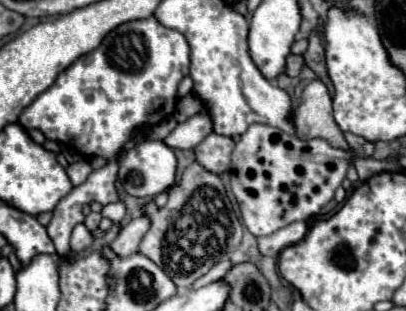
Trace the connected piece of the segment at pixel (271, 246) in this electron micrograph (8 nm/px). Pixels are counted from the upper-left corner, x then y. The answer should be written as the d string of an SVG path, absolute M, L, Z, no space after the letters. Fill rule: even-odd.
M294 222L288 224L286 228L270 234L270 236L260 236L258 238L258 250L262 256L272 256L276 258L286 246L296 244L302 240L302 236L308 232L308 222Z

